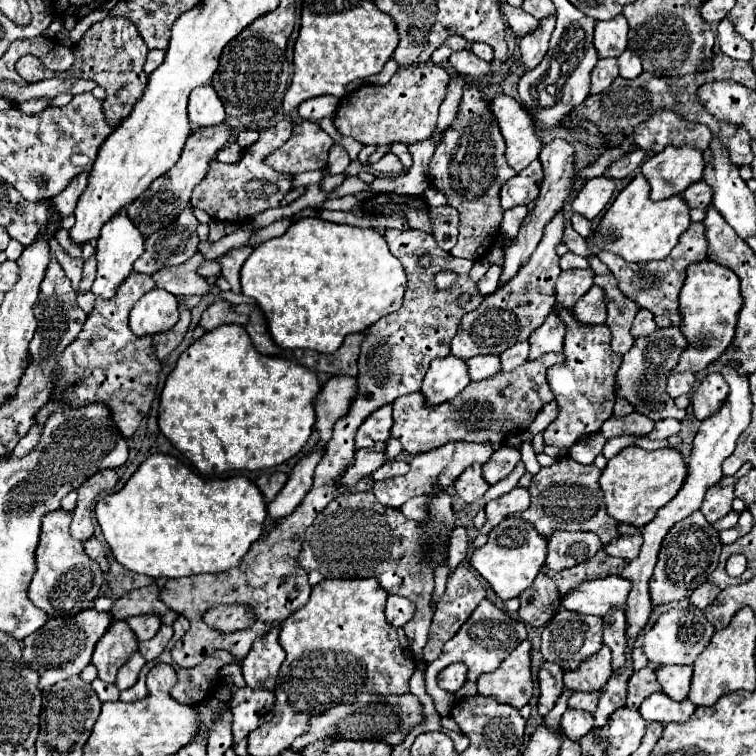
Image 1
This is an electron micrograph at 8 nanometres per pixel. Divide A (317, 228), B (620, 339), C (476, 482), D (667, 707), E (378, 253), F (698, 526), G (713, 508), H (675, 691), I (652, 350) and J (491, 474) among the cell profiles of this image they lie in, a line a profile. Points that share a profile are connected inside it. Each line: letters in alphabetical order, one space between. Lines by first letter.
A E
B
C
D
F
G
H
I
J

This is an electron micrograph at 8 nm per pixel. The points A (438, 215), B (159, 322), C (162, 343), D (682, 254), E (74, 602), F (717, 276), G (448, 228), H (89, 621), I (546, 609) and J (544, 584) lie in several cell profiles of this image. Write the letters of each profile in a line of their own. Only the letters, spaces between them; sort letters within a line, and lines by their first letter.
A G
B
C
D
E
F
H
I J

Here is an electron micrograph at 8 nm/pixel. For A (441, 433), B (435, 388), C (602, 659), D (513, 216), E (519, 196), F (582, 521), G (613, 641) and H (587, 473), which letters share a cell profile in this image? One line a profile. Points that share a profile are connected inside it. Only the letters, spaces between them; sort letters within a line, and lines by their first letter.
A
B
C
D
E
F H
G

